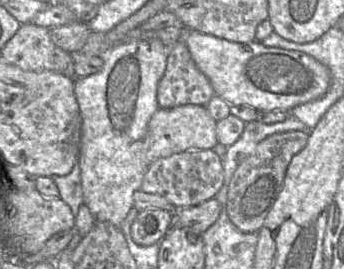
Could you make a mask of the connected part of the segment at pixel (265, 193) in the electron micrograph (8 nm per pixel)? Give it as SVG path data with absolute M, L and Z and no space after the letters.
M303 131L275 133L258 143L255 150L236 168L228 188L226 211L230 221L244 233L261 229L275 203L293 157L306 146L309 134Z

